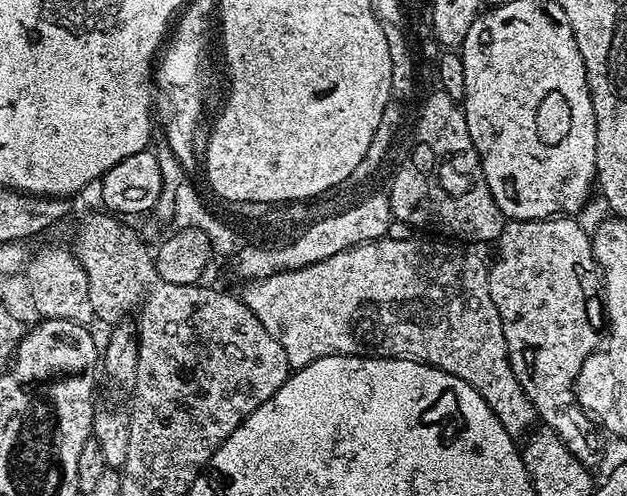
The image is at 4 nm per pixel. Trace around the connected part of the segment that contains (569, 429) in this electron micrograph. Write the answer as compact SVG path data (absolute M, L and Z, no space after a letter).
M569 215L544 217L538 221L510 220L500 237L497 238L495 248L497 248L497 262L492 262L489 265L489 290L491 291L491 299L495 299L495 307L499 311L499 319L501 320L503 335L509 352L509 362L515 371L515 379L519 379L527 399L531 399L538 418L543 424L551 427L551 431L555 431L555 435L559 435L559 439L563 439L567 451L571 451L571 455L575 455L575 459L579 459L587 466L592 466L594 464L593 460L597 457L597 449L589 442L589 429L585 426L587 417L586 414L582 413L581 407L577 403L577 376L579 375L579 367L583 367L583 359L587 359L587 355L591 355L597 349L602 348L603 330L607 325L607 314L603 304L603 278L601 270L597 267L597 260L593 257L593 242L590 234L587 229L585 233L584 227L577 222L577 219Z

